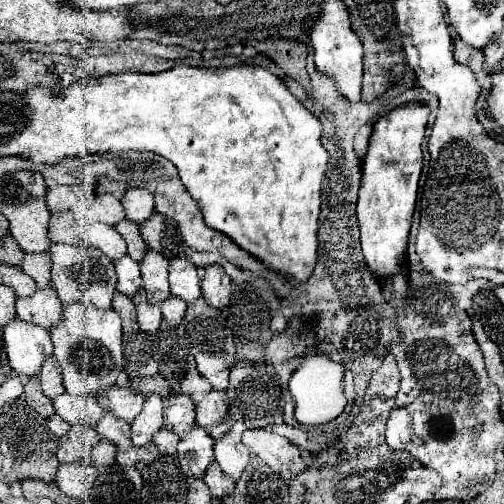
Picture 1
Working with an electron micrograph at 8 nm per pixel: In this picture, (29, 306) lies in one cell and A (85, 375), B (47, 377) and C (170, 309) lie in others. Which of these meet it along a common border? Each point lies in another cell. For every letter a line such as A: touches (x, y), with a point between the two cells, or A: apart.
A: touches (61, 322)
B: apart
C: apart

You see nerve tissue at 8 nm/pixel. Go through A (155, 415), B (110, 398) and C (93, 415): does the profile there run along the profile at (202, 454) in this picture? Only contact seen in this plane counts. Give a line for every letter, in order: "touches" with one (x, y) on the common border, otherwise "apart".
A: apart
B: apart
C: apart

